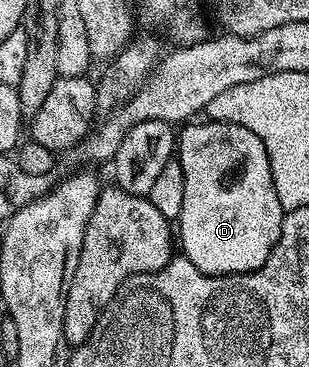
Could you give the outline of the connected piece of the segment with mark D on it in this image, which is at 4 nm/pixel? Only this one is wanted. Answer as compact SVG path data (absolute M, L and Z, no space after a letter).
M203 119L200 125L187 123L177 133L177 160L181 171L185 175L185 199L181 202L181 215L177 218L177 241L183 244L182 256L187 257L203 273L222 275L225 273L251 273L254 269L260 269L269 259L273 247L278 243L279 236L283 233L283 214L281 199L277 199L277 187L273 183L269 155L265 151L265 143L249 131L249 127L241 127L232 121L213 121Z

